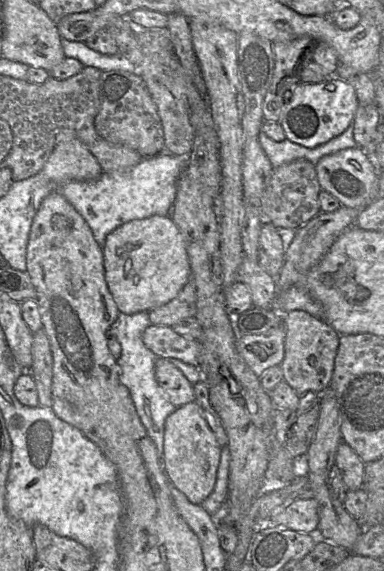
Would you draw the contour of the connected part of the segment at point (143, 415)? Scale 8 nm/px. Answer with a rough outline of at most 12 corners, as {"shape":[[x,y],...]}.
{"shape":[[146,311],[119,313],[122,383],[162,461],[175,407],[155,378],[157,356],[142,335]]}

